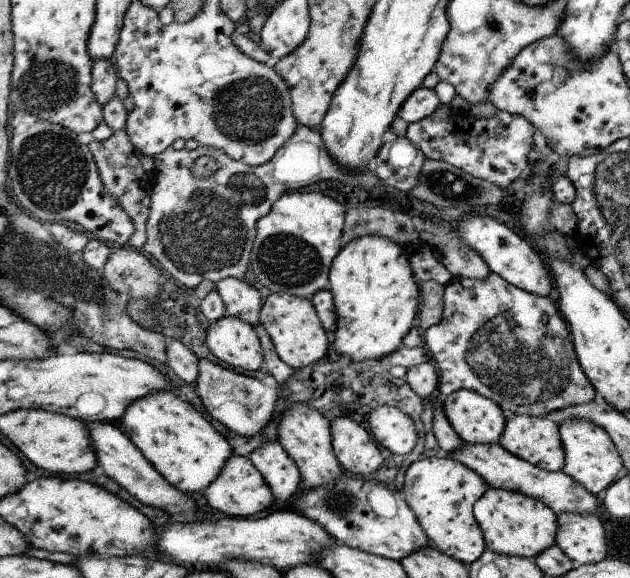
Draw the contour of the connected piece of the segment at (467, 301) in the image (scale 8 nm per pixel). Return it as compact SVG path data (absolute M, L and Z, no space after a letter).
M493 272L485 280L453 277L444 290L441 322L421 336L437 368L438 389L444 398L457 390L471 390L499 404L506 415L535 417L547 417L549 412L595 399L596 389L579 365L572 336L554 298L520 290Z

